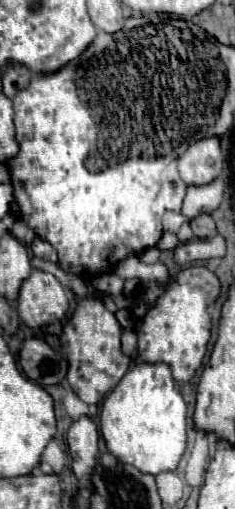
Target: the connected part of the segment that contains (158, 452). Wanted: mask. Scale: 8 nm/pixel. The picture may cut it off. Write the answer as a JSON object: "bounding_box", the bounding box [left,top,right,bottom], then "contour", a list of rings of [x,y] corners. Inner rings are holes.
{"bounding_box":[100,363,186,475],"contour":[[[140,363],[130,369],[103,401],[100,432],[110,453],[116,453],[120,461],[136,465],[142,473],[158,475],[162,471],[174,471],[186,449],[186,403],[170,373],[170,367],[166,363]]]}

